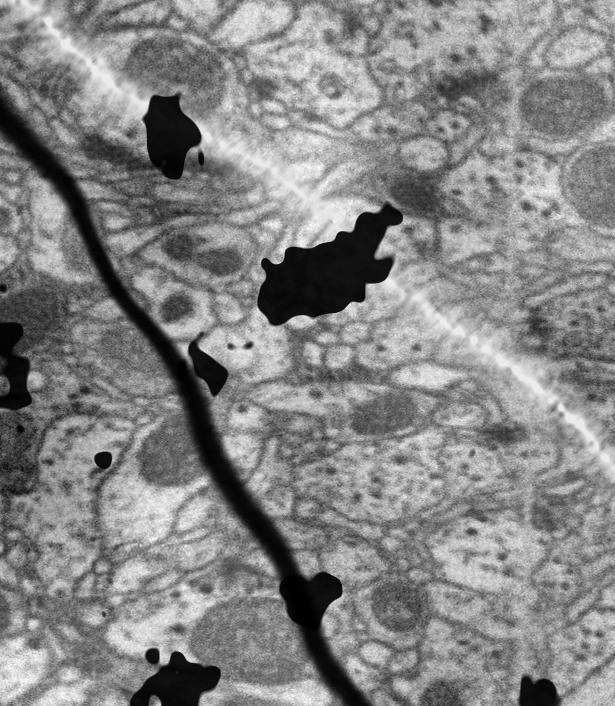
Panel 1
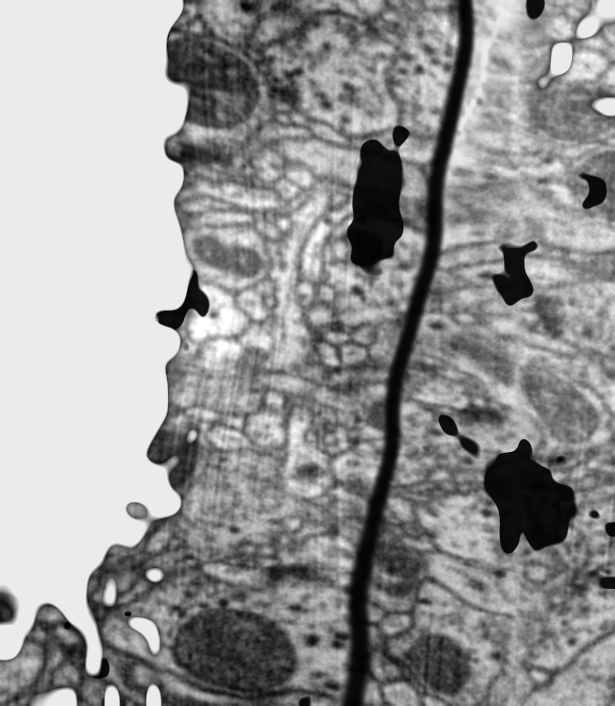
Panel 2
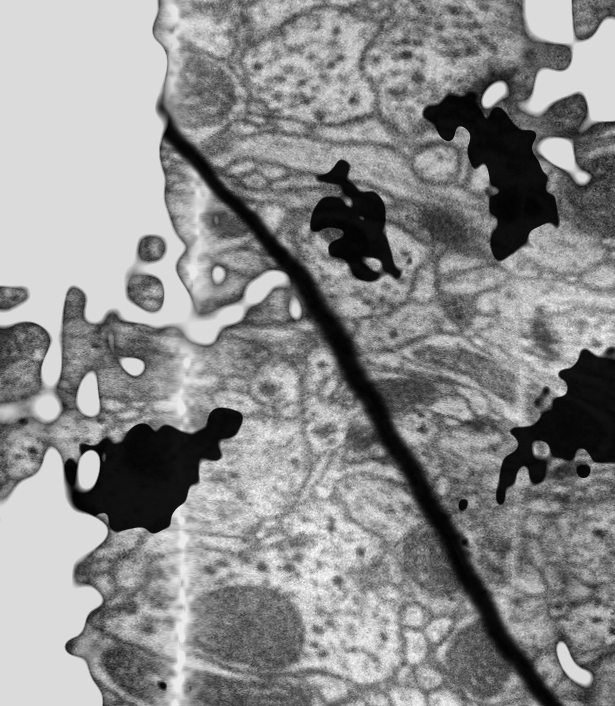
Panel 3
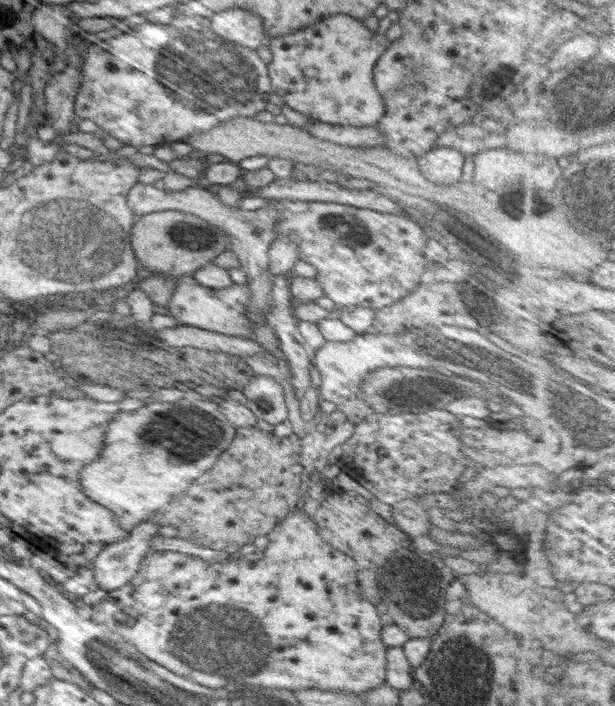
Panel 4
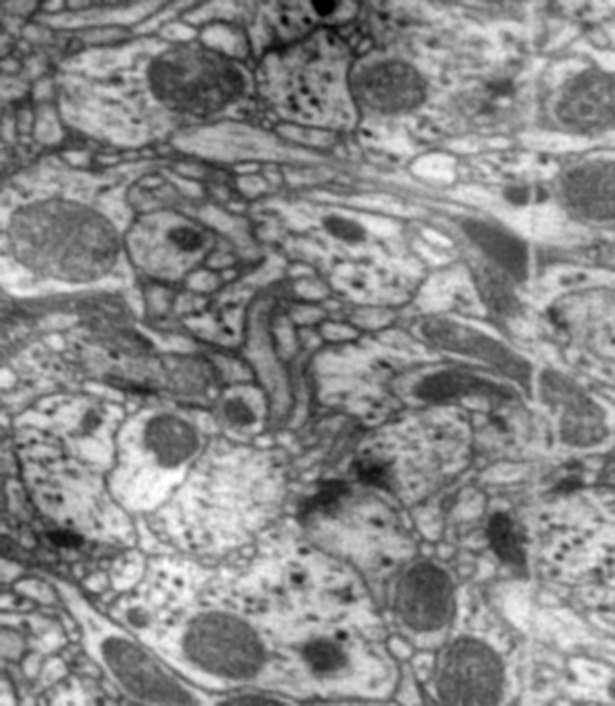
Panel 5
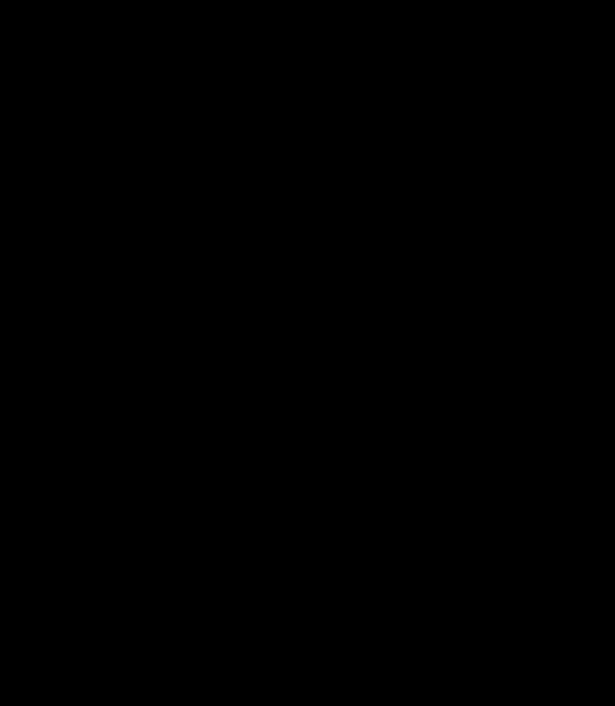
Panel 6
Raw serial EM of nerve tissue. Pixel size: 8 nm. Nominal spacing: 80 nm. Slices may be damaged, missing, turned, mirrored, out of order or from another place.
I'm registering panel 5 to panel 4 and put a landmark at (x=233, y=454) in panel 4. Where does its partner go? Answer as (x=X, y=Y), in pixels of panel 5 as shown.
(x=203, y=466)

